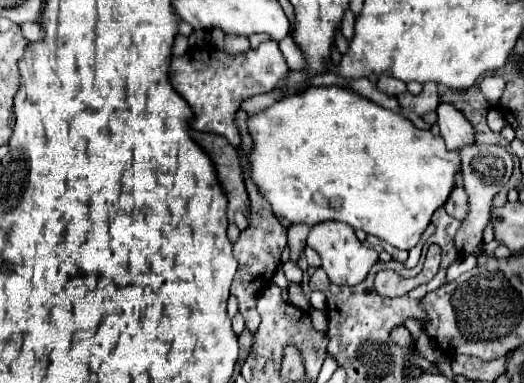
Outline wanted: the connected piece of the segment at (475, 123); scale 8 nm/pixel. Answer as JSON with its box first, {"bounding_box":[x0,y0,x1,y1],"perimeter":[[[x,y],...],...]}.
{"bounding_box":[440,87,502,145],"perimeter":[[[470,87],[466,91],[450,91],[448,89],[440,95],[442,95],[442,101],[456,105],[458,111],[462,111],[462,115],[470,121],[470,125],[476,131],[476,143],[492,143],[492,145],[502,143],[502,137],[498,133],[490,131],[490,127],[486,125],[488,101],[484,99],[484,95],[480,93],[478,87]]]}

